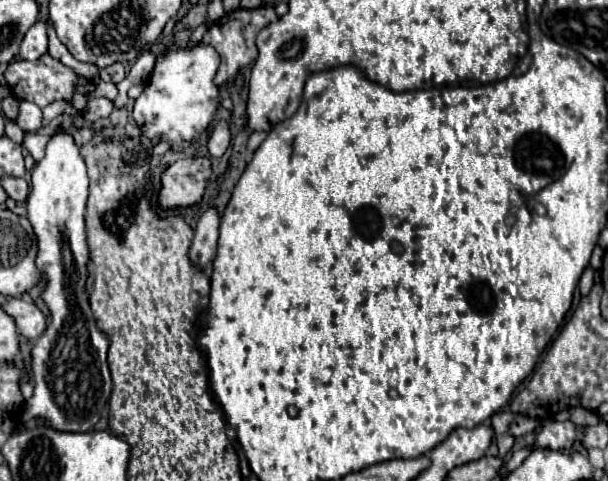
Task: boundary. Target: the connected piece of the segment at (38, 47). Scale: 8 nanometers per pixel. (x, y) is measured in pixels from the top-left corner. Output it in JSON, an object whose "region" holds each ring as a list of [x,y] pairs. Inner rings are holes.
{"region":[[[37,21],[25,35],[23,43],[21,43],[21,59],[27,61],[35,61],[39,59],[43,53],[47,53],[47,27],[49,21]]]}

